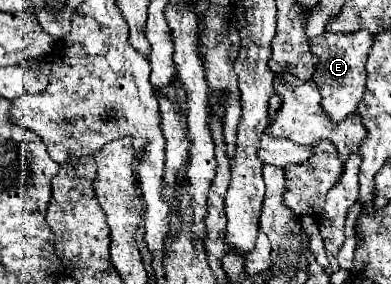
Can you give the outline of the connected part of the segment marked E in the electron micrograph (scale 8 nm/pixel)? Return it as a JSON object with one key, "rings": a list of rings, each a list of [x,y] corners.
{"rings":[[[356,31],[356,33],[346,33],[346,35],[320,35],[318,39],[312,39],[310,43],[312,55],[318,57],[316,71],[314,71],[314,83],[318,85],[322,93],[322,109],[332,119],[332,123],[338,123],[346,119],[348,115],[356,113],[358,101],[364,95],[364,85],[366,85],[366,57],[372,47],[372,35],[368,31]]]}

